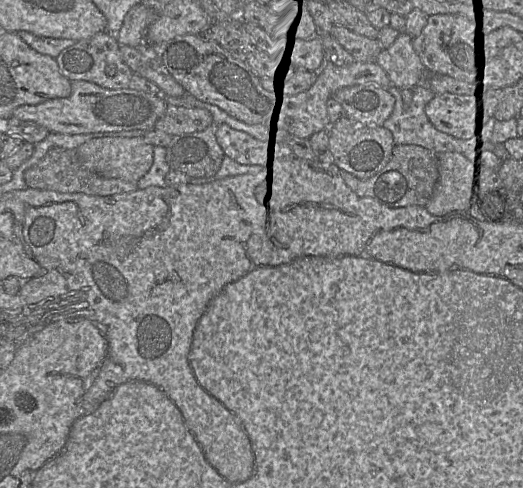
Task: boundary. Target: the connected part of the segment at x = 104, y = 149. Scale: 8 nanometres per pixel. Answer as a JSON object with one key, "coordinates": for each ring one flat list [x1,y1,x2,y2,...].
{"coordinates":[[99,137,88,140,77,148,85,168,107,179,138,183,153,164,153,145,144,137]]}

